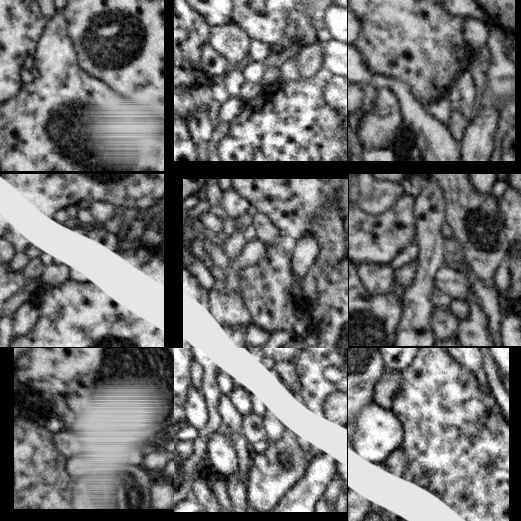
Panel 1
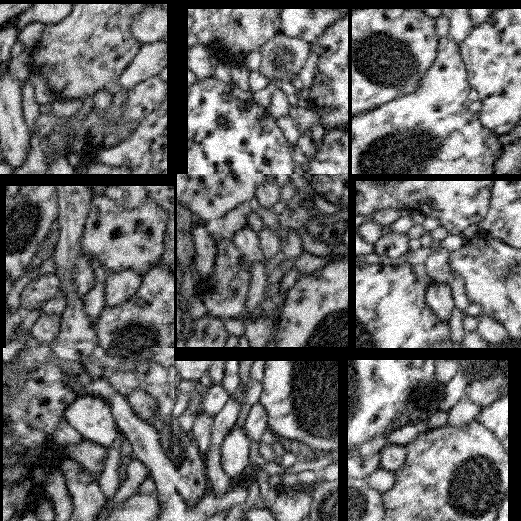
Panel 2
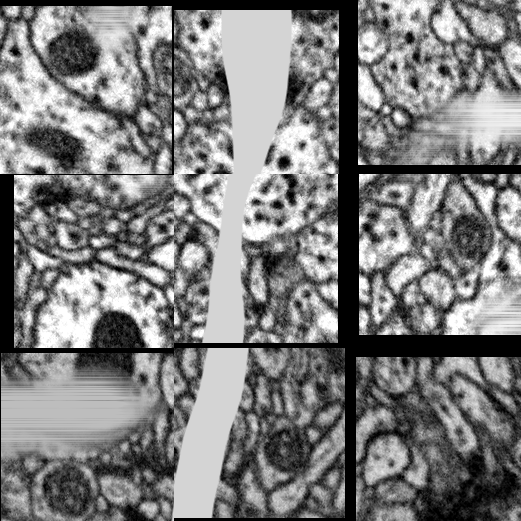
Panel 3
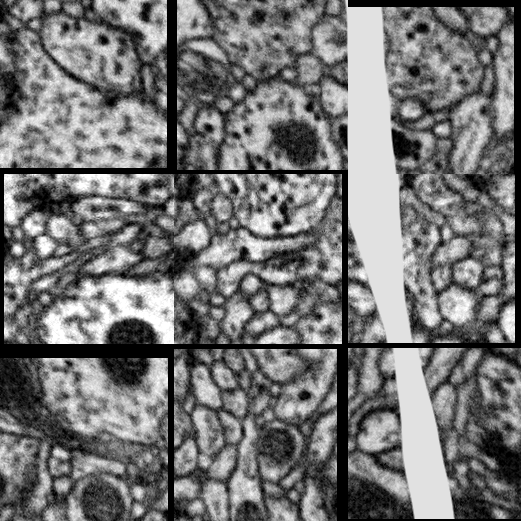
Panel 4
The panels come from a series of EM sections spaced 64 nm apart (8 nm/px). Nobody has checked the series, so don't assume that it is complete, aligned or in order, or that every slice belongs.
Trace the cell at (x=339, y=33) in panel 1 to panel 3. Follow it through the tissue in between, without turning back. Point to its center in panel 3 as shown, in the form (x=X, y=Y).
(x=371, y=43)

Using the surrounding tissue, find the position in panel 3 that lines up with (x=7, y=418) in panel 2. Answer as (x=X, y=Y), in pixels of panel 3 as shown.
(x=471, y=467)

